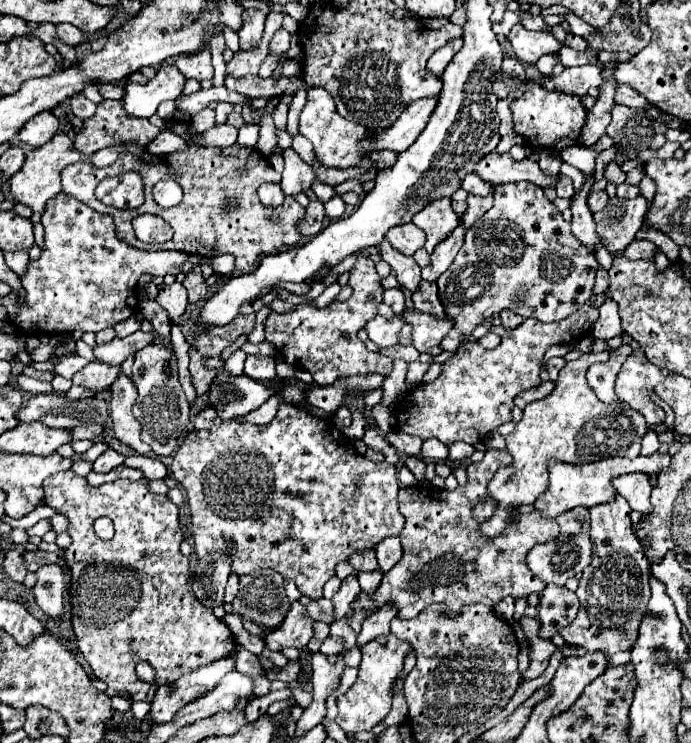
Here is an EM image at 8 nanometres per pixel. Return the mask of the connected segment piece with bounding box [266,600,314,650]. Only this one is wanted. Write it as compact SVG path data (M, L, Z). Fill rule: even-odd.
M296 600L292 602L292 608L284 624L266 636L266 646L270 650L280 650L282 646L304 648L312 636L314 636L314 620L308 616L306 606L300 600Z

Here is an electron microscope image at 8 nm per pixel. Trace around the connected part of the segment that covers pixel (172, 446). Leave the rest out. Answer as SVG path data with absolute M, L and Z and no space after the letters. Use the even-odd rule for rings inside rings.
M148 344L140 352L136 352L132 380L138 388L138 398L132 414L142 426L142 442L146 442L156 456L174 454L178 448L178 438L182 436L182 432L186 432L190 422L190 406L178 382L178 366L174 352L160 344Z

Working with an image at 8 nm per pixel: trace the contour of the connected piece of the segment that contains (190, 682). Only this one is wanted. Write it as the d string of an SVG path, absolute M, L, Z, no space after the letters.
M234 654L226 660L218 660L216 664L208 664L196 672L190 672L188 676L180 676L180 680L172 684L158 686L156 696L152 700L152 708L148 712L148 722L170 722L180 708L184 708L188 702L196 700L204 692L212 690L220 682L220 678L230 670L234 670Z

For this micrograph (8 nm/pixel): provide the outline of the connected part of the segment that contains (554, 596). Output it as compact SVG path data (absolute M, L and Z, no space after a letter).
M548 584L540 594L538 618L542 624L542 636L552 638L554 632L568 626L578 612L578 596L568 588Z

